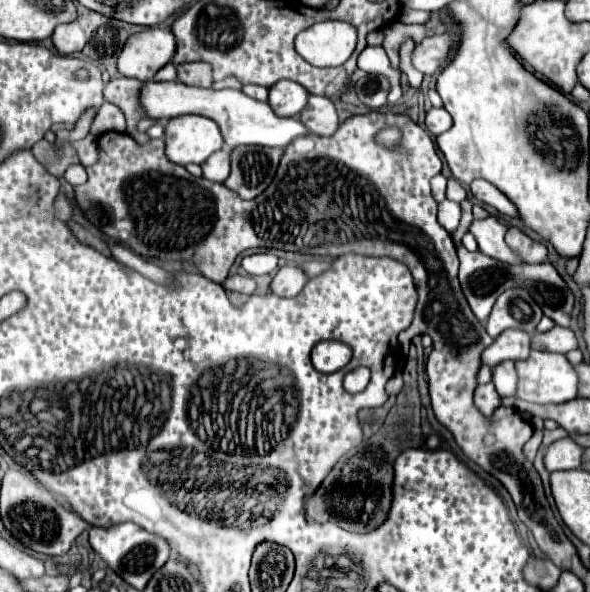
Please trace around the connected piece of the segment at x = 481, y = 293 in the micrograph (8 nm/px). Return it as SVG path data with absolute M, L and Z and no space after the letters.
M465 247L457 249L459 253L459 281L463 287L463 293L475 313L475 317L481 323L487 323L487 317L491 313L491 307L495 303L495 299L501 295L501 291L509 289L509 287L527 287L529 293L533 295L533 299L537 301L537 305L543 309L543 315L547 315L549 319L553 319L557 325L561 327L569 327L571 325L571 313L573 313L573 293L571 289L565 285L565 281L561 279L561 275L555 271L555 267L551 263L539 263L539 265L529 265L529 263L521 263L517 267L509 267L509 265L501 265L495 259L489 259L487 255L483 255L481 251L467 251Z

